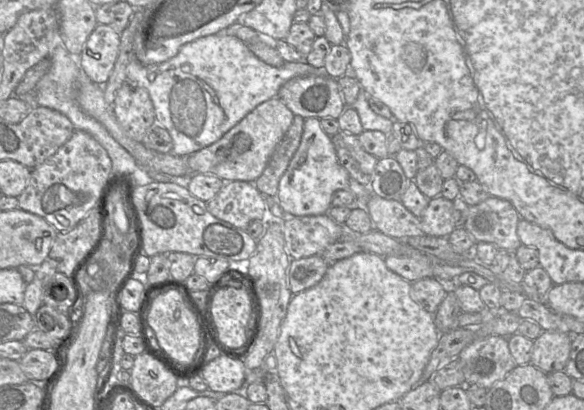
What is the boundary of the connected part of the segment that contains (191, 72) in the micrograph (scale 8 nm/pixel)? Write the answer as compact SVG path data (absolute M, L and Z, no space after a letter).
M224 33L208 35L196 39L192 42L189 42L183 45L179 50L179 52L174 57L160 64L144 65L140 63L137 59L133 58L133 60L128 64L126 68L127 82L137 83L139 86L145 88L148 91L155 108L157 124L161 125L169 132L173 140L172 152L180 157L187 157L217 142L229 130L231 130L235 125L237 125L244 117L246 117L251 111L253 111L258 105L269 99L277 97L280 88L292 78L321 75L321 74L325 74L324 69L316 69L315 67L311 66L307 62L299 62L299 63L285 62L281 67L270 66L265 62L261 61L258 57L256 57L249 50L249 48L243 41L241 41L235 36L227 35Z

